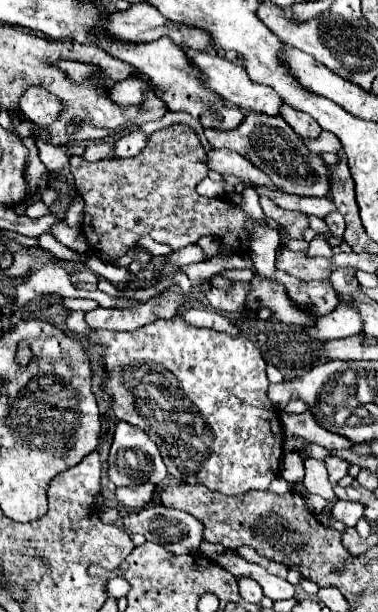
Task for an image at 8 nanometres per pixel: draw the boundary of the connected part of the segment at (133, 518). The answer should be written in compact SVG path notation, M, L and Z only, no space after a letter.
M149 506L139 512L131 512L123 518L123 526L127 532L143 534L149 542L161 544L173 554L193 554L199 550L199 544L203 542L203 524L195 516L191 516L183 510L175 510L175 508Z

